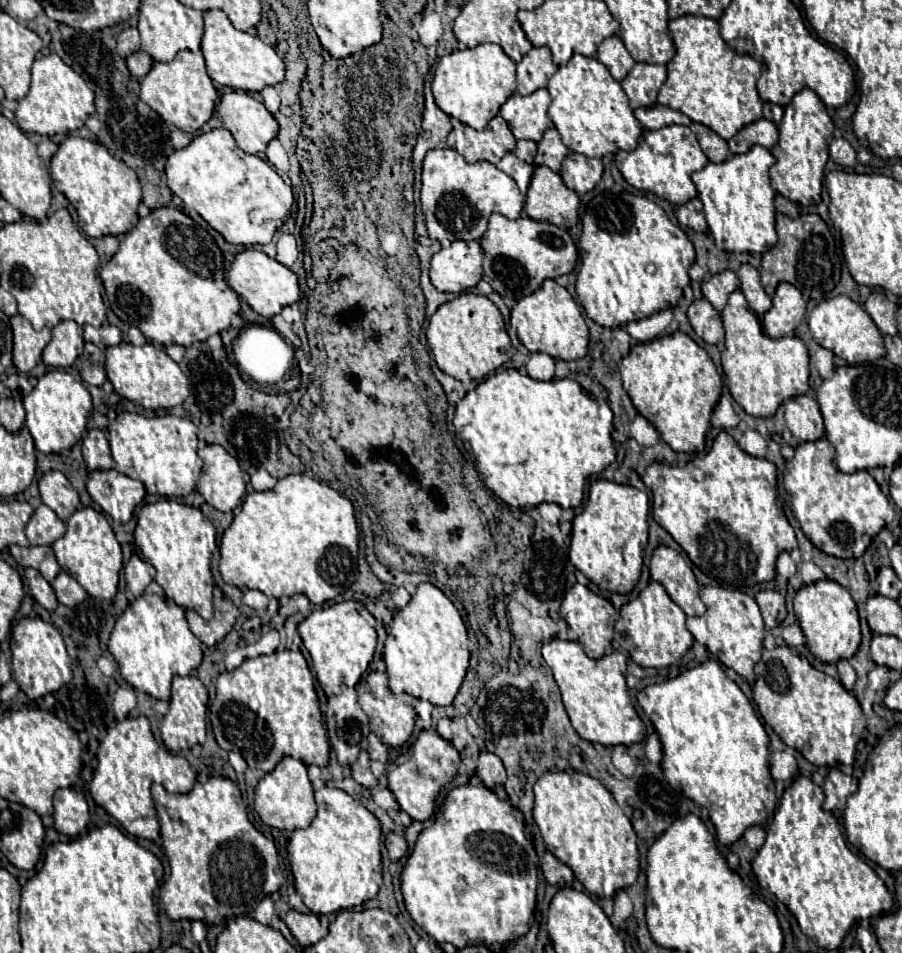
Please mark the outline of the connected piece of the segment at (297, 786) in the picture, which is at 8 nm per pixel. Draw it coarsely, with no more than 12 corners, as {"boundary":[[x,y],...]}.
{"boundary":[[283,758],[255,788],[255,812],[279,830],[315,818],[307,766]]}

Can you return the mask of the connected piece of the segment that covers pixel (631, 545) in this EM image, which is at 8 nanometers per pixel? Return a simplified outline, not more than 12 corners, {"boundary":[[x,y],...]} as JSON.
{"boundary":[[595,480],[569,560],[601,590],[641,576],[649,496]]}

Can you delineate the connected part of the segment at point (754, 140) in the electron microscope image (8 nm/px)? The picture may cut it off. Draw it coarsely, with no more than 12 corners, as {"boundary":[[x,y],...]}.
{"boundary":[[759,118],[727,144],[745,154],[755,144],[771,150],[779,138],[777,124]]}

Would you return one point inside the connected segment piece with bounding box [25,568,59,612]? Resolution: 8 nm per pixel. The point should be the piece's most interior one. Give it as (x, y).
(41, 589)

